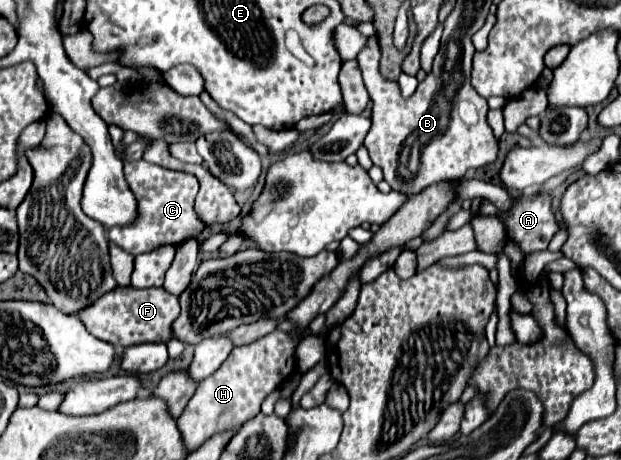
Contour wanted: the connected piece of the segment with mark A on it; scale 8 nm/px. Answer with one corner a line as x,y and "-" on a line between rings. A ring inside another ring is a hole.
533,192
533,194
521,194
517,198
511,198
513,204
507,212
499,210
491,200
481,200
481,206
479,206
479,216
497,216
503,226
505,226
505,236
507,240
515,242
523,256
527,254
533,254
533,252
539,252
539,250
547,250
551,238
555,236
555,232
559,230
559,222
553,214
553,208
551,208
551,194
541,194
541,192

